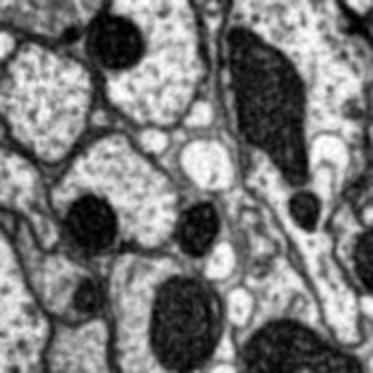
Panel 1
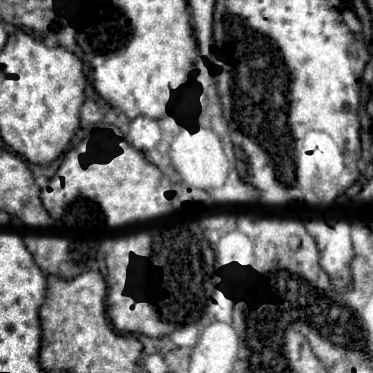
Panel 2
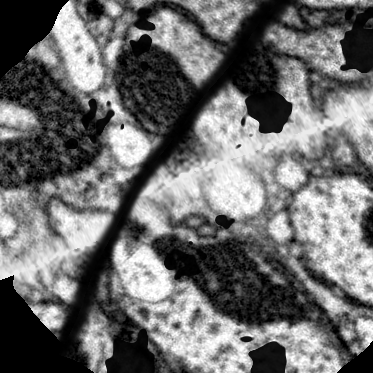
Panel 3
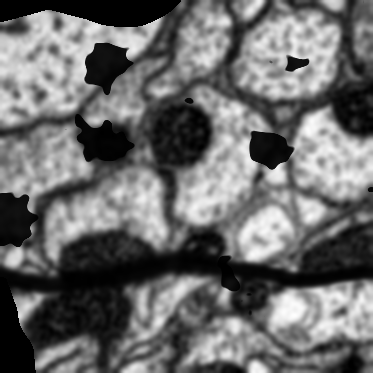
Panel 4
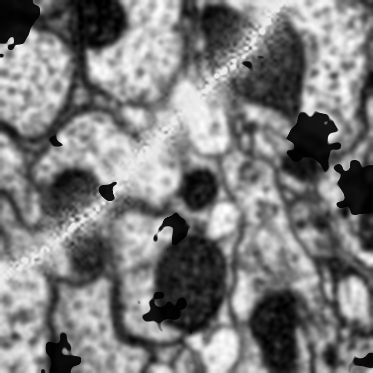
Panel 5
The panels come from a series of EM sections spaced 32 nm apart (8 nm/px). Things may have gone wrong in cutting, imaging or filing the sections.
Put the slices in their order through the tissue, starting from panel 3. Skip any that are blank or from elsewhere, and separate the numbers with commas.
3, 2, 1, 4, 5

